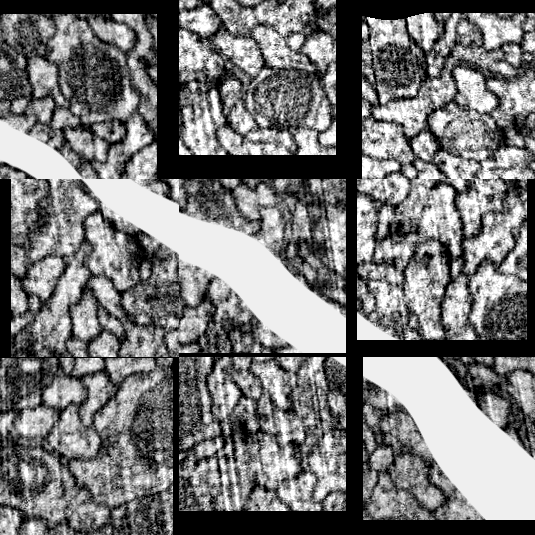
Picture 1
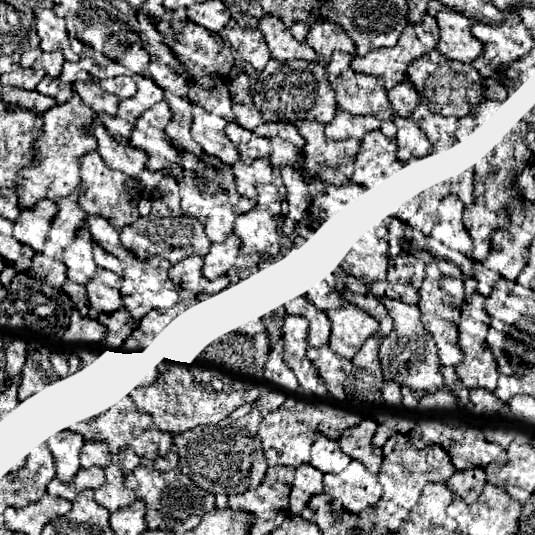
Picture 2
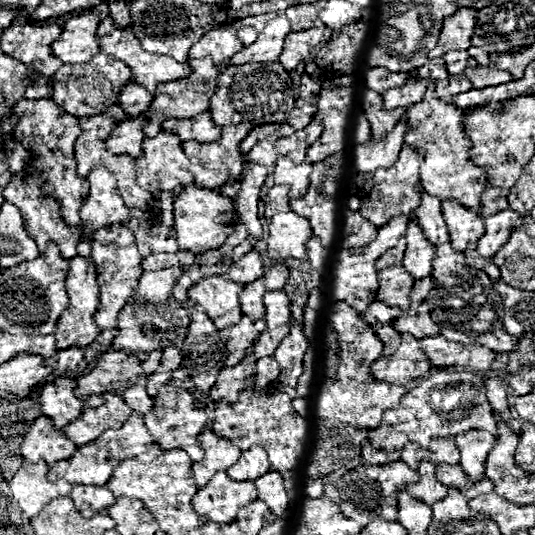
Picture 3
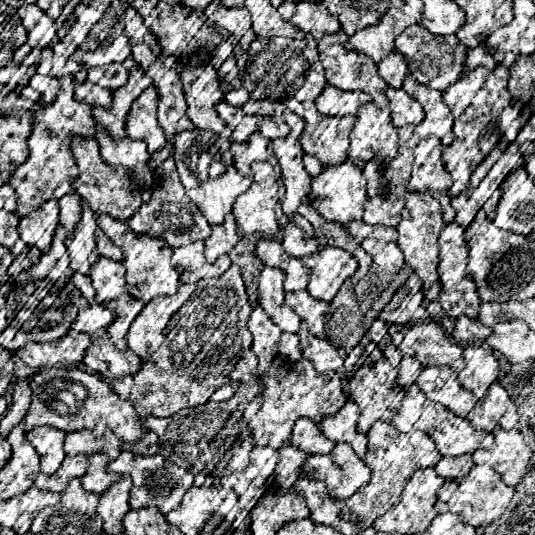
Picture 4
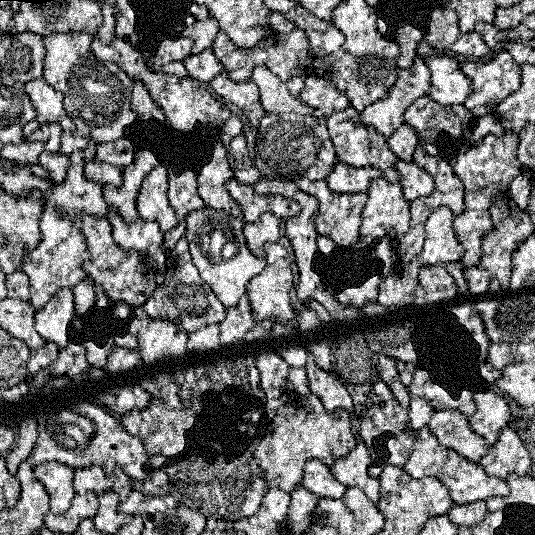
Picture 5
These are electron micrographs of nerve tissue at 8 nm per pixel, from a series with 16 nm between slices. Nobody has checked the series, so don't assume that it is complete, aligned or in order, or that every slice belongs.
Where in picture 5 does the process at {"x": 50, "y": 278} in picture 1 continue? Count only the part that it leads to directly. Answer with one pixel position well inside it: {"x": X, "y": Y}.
{"x": 53, "y": 324}

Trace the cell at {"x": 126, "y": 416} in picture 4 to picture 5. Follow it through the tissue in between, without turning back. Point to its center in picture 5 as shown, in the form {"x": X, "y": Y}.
{"x": 75, "y": 434}

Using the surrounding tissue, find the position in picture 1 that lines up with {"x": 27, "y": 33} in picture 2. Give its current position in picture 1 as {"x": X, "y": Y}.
{"x": 19, "y": 79}

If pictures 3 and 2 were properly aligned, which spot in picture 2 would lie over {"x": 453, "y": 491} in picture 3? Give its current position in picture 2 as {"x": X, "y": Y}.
{"x": 87, "y": 493}

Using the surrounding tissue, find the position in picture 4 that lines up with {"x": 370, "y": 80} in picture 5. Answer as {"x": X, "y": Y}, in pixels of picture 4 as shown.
{"x": 361, "y": 5}

